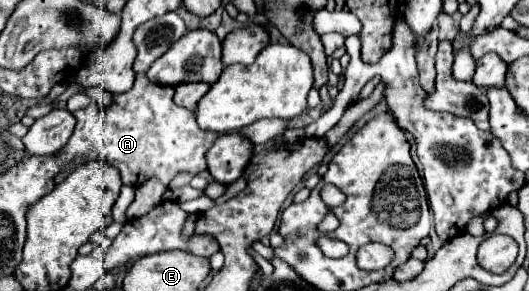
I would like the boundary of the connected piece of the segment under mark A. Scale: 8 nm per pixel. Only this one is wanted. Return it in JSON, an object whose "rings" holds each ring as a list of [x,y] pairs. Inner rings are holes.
{"rings":[[[137,73],[133,89],[115,95],[115,105],[105,113],[101,155],[119,169],[125,185],[141,185],[151,177],[169,185],[179,171],[197,175],[207,169],[205,151],[213,145],[217,133],[199,129],[195,113],[175,105],[173,93],[171,87],[151,83],[145,73]]]}

